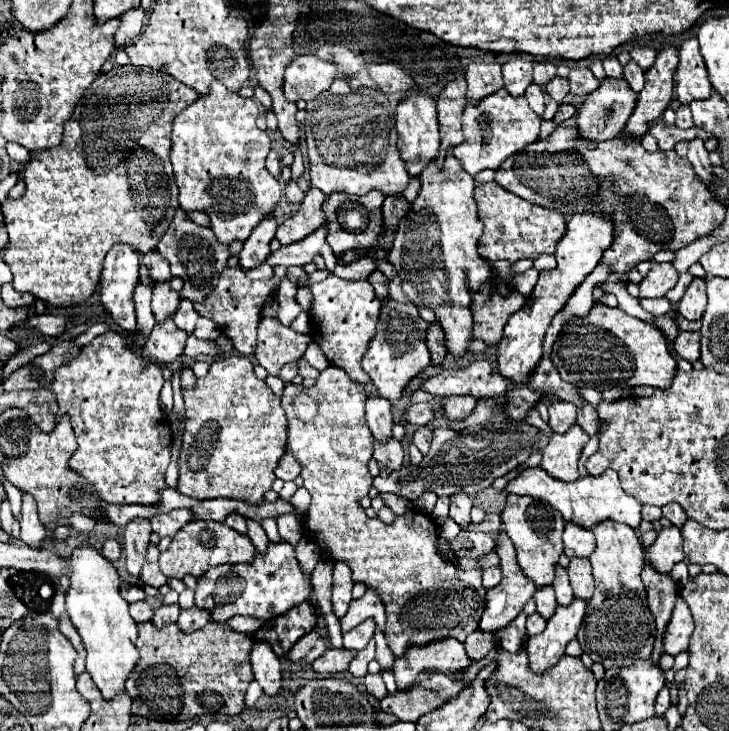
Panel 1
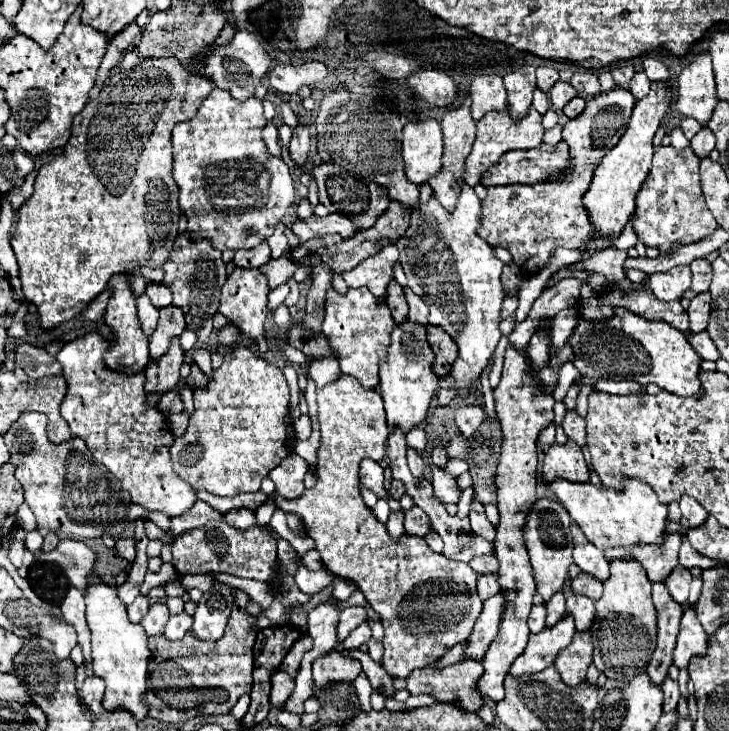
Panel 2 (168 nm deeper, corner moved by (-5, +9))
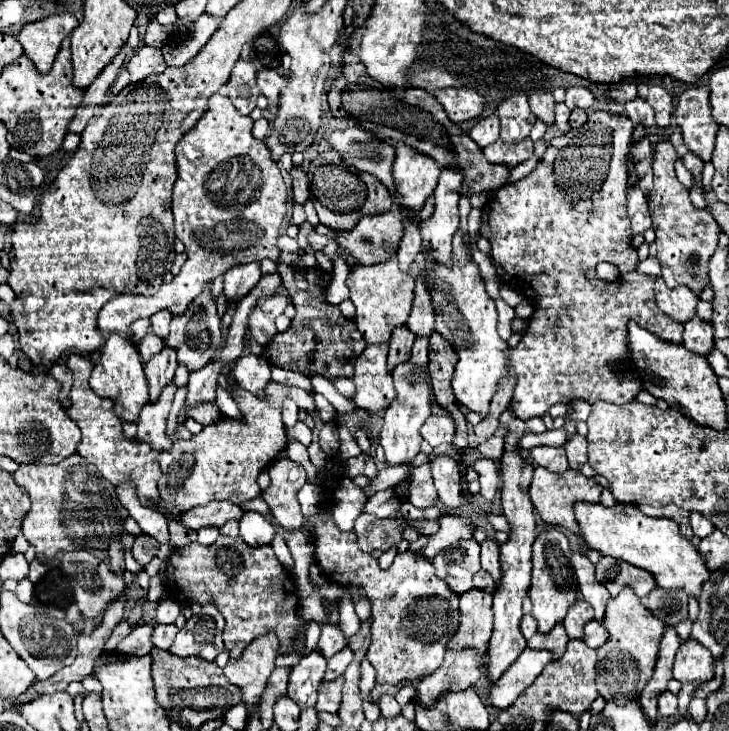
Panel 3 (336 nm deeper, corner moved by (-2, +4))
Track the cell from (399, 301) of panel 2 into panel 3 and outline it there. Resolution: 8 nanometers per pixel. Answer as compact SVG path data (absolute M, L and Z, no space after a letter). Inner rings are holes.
M399 326L393 332L393 338L389 342L389 372L393 372L393 368L401 362L407 362L411 358L411 346L415 342L415 334L407 328L407 326Z

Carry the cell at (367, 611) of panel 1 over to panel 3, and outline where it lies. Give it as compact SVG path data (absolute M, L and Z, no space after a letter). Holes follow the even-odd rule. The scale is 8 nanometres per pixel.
M331 624L321 626L321 638L319 638L319 644L317 644L317 652L321 656L331 658L333 654L343 650L345 646L347 646L347 638L345 638L341 628L335 628Z

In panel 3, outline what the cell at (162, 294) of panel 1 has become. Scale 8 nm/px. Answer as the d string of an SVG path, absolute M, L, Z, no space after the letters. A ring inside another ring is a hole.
M163 348L159 354L155 354L151 358L151 362L145 364L145 374L147 374L147 382L149 382L149 402L157 402L161 390L173 380L173 374L177 370L177 358L175 358L175 350L171 348Z

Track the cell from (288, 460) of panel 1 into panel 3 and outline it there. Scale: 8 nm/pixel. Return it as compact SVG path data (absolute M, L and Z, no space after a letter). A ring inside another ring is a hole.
M289 458L275 460L269 466L271 486L261 494L269 504L275 520L289 532L295 532L303 525L301 506L297 502L297 492L307 482L305 468Z

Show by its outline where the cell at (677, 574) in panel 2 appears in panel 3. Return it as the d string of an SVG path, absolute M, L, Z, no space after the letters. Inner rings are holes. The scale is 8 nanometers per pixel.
M655 588L641 602L653 616L661 618L671 628L675 628L679 622L687 620L687 598L685 598L685 594L681 594L677 590Z

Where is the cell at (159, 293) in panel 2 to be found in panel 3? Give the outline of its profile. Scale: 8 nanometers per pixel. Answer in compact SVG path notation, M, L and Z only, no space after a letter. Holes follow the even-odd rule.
M161 310L161 312L157 312L157 314L151 316L153 332L155 332L161 340L165 340L167 334L169 334L169 322L171 322L171 314L169 314L169 310L167 310L167 312Z

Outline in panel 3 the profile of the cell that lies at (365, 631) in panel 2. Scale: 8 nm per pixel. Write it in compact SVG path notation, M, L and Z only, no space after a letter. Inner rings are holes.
M345 646L341 652L337 652L333 658L327 660L327 672L325 672L325 682L331 682L331 680L337 680L345 668L349 666L349 662L353 660L353 652Z

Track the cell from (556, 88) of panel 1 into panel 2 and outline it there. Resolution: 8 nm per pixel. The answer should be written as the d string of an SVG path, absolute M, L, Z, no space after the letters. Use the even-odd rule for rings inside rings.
M558 81L552 89L550 89L550 101L552 101L552 107L554 109L562 109L572 97L576 97L576 89L566 83L566 81Z

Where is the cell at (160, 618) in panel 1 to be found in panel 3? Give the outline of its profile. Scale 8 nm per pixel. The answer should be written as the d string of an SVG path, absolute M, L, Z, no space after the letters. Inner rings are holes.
M149 624L133 628L133 632L119 642L115 654L121 656L121 658L129 658L129 656L137 656L139 658L139 656L149 654L151 648L153 648L151 634L153 634L153 626L149 626Z

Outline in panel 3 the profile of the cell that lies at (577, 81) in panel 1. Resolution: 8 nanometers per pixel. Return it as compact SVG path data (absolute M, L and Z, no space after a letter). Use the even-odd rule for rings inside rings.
M567 88L567 100L565 100L565 104L571 110L573 108L587 110L593 102L595 102L595 98L593 98L593 94L587 88Z

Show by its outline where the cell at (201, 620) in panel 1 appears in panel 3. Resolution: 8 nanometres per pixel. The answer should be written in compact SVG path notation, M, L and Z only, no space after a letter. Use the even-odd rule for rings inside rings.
M157 624L155 630L153 630L153 636L151 636L151 642L155 648L161 648L161 650L169 650L169 646L173 644L173 638L175 634L179 632L179 628L175 624L171 626L161 626Z

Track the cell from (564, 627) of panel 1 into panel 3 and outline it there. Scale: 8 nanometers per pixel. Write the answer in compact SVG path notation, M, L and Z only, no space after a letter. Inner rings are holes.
M525 648L521 656L501 674L501 678L489 686L489 704L497 710L505 710L515 702L515 698L533 684L533 678L551 662L545 650Z

